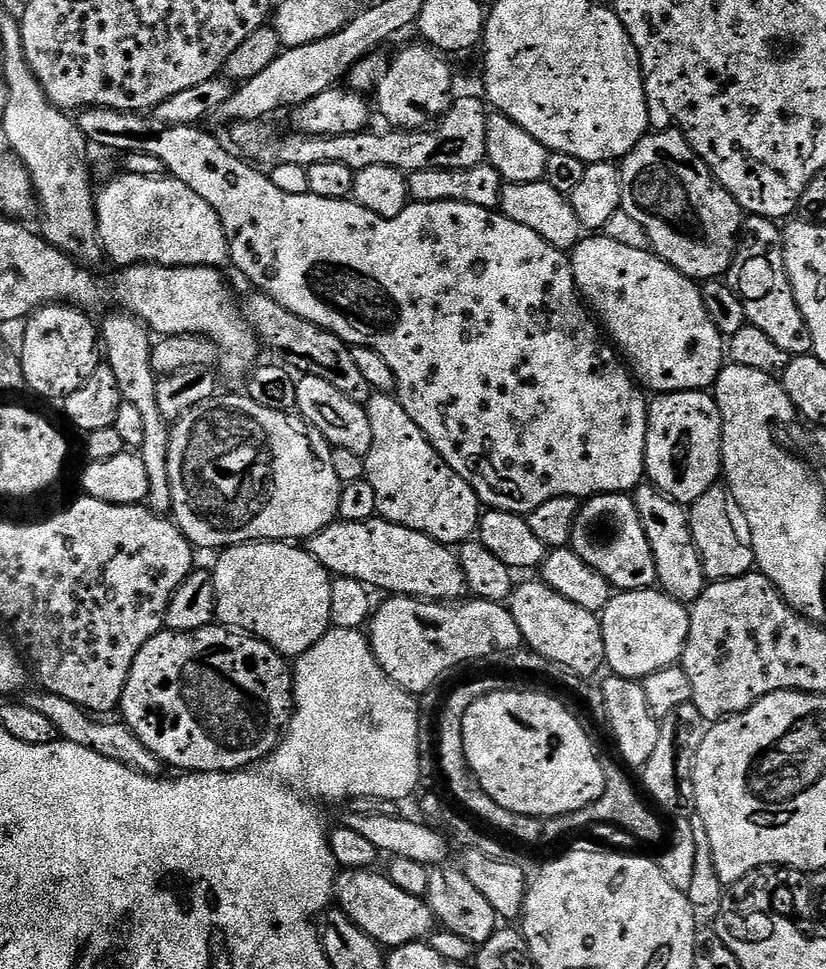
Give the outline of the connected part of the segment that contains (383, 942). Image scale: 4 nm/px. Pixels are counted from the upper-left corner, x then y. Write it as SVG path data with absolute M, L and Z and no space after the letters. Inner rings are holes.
M344 870L336 877L335 903L342 911L360 927L371 940L385 949L401 948L404 944L414 944L428 938L434 925L432 908L423 895L415 896L404 888L399 888L392 880L379 876L376 870Z

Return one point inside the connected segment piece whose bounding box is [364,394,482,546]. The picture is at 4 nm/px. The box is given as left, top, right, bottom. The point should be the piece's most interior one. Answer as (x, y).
(414, 487)

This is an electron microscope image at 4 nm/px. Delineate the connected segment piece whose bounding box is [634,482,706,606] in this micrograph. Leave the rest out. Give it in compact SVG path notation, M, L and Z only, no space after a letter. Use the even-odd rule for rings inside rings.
M648 482L641 483L640 487L635 489L634 499L638 518L642 522L642 530L646 530L646 538L654 554L656 583L659 591L665 592L679 604L691 606L704 592L706 577L702 570L700 555L694 546L688 521L688 508L668 496L663 496Z

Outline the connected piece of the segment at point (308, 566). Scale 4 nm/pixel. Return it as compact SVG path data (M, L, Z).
M253 542L250 544L233 544L231 548L225 548L219 553L216 560L216 568L211 569L214 590L216 591L216 620L223 627L229 630L235 630L241 634L247 634L256 637L256 639L266 642L275 652L280 653L285 658L295 658L301 656L314 642L318 642L332 628L332 619L330 618L330 586L333 577L314 557L303 547L297 546L292 542Z

